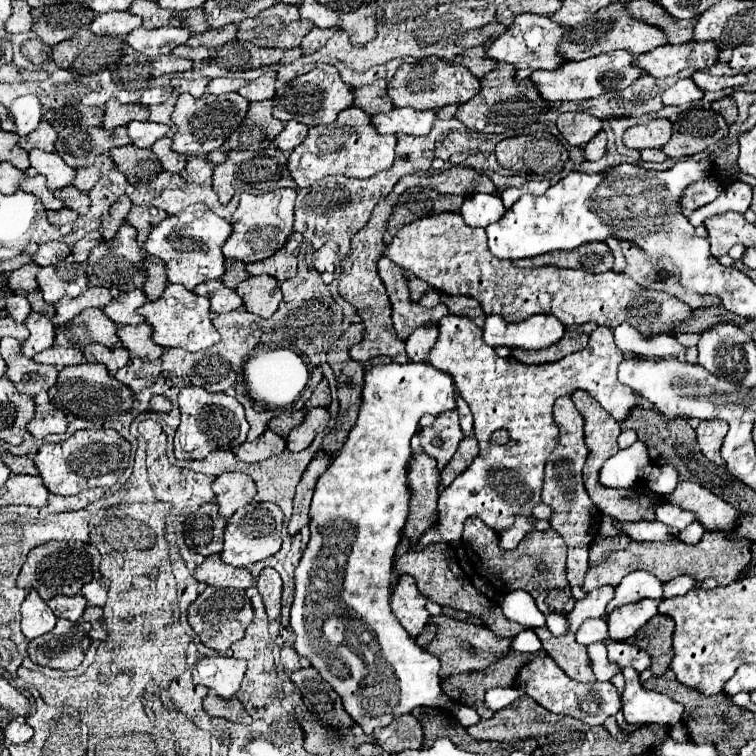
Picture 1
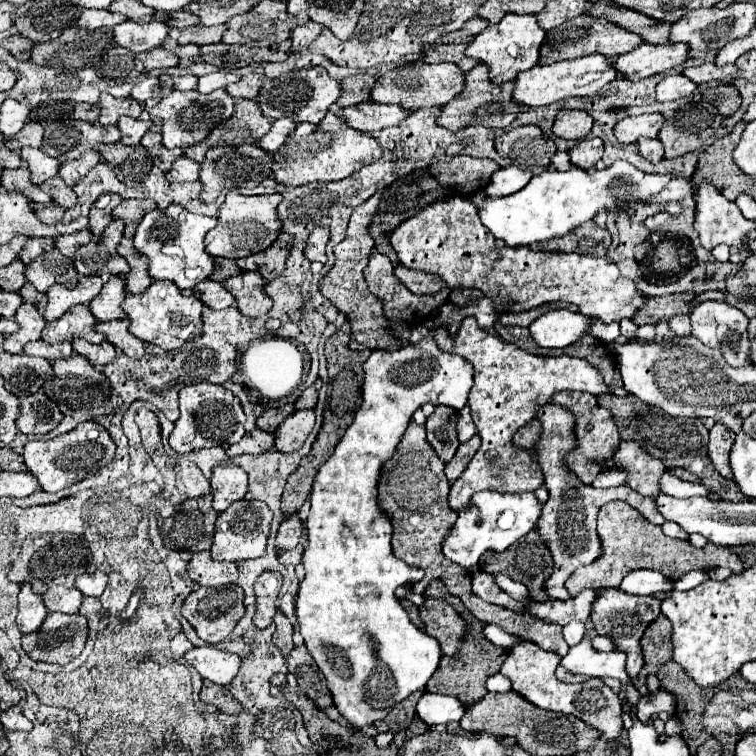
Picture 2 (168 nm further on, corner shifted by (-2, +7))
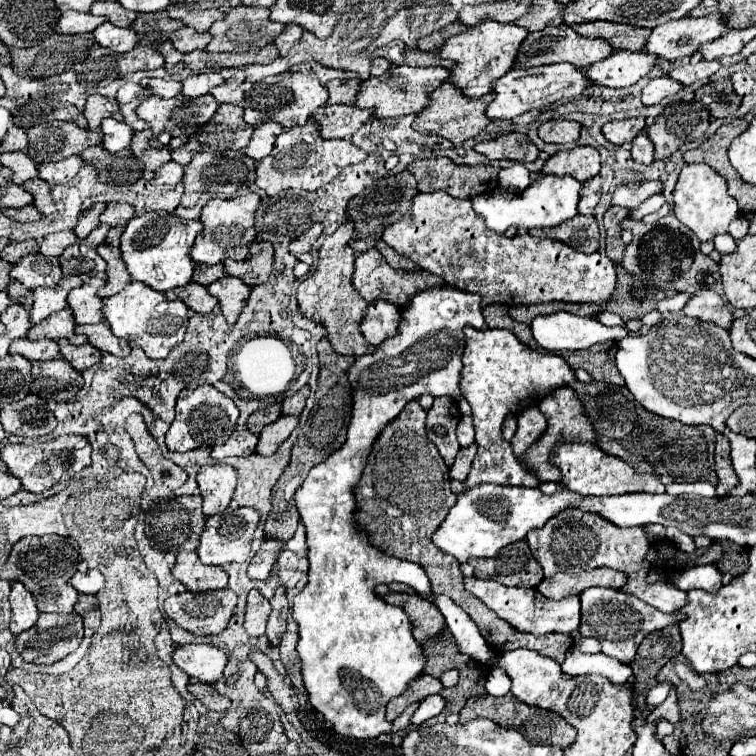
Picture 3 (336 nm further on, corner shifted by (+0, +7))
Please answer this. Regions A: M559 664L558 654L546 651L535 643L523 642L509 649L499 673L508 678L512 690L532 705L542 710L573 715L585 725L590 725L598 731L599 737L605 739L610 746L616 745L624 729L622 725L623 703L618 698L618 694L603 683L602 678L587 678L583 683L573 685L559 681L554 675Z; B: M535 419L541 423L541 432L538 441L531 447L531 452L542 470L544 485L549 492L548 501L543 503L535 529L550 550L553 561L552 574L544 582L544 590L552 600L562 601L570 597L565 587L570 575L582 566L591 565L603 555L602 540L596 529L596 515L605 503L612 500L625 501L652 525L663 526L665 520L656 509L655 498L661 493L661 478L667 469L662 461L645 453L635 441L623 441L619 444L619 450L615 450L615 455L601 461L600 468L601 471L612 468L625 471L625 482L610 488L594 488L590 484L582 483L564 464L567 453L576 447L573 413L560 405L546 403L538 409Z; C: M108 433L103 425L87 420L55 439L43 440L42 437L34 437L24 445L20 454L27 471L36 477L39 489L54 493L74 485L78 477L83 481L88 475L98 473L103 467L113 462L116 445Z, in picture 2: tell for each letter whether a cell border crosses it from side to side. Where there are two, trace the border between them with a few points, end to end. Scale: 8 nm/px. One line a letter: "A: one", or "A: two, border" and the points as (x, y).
A: one
B: two, border (623, 484), (644, 496), (654, 498)
C: one

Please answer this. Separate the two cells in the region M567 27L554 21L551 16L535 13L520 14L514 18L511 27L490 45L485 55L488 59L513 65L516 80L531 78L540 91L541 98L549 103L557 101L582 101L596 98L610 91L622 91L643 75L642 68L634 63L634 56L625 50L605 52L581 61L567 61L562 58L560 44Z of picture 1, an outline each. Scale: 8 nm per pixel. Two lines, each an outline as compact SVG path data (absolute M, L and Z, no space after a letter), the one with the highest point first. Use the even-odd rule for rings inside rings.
M535 13L520 14L514 18L511 27L490 45L487 45L485 55L488 59L513 65L516 70L516 80L527 80L536 70L556 70L566 62L560 53L560 44L567 32L567 27L554 21L551 16Z
M625 50L605 52L581 61L566 61L556 70L536 70L529 78L536 84L541 98L549 103L557 101L582 101L596 98L610 91L622 91L643 75L642 68L634 63L634 56Z

